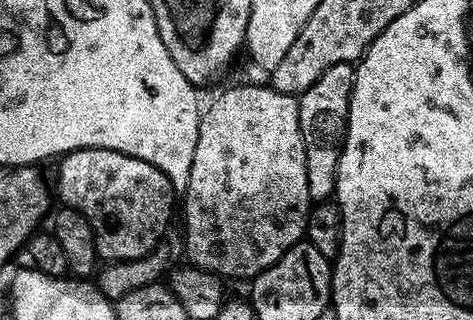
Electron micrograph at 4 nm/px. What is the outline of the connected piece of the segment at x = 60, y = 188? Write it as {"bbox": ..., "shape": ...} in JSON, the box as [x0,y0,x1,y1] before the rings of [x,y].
{"bbox":[53,148,177,261],"shape":[[[77,148],[74,152],[66,153],[58,164],[55,184],[53,180],[54,195],[58,199],[60,196],[66,207],[76,208],[91,223],[95,235],[95,250],[100,261],[143,259],[164,239],[167,223],[170,222],[171,215],[177,212],[177,195],[171,185],[171,177],[162,168],[136,156],[126,156],[123,152],[114,152],[108,148]]]}

